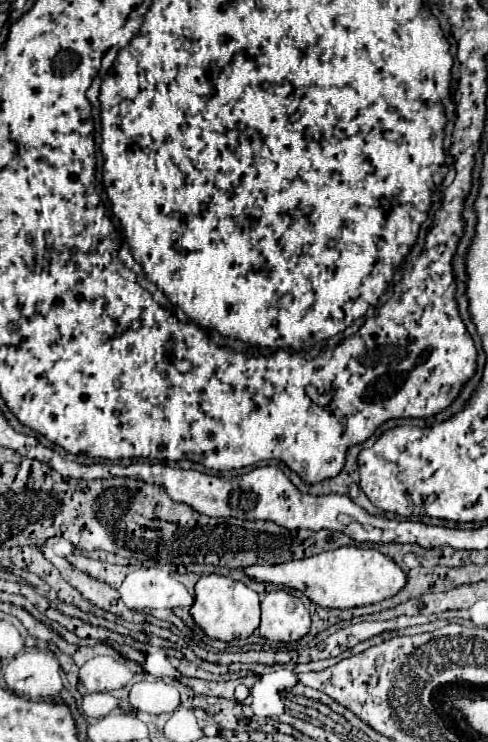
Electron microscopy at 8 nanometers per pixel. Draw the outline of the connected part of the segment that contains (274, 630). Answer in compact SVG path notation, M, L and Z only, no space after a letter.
M276 590L262 600L260 634L274 642L300 640L310 630L310 614L300 598Z

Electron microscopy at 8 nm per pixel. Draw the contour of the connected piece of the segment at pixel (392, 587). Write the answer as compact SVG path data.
M344 546L332 552L322 552L310 558L278 564L278 566L250 566L244 570L258 582L270 582L302 590L314 604L324 608L356 608L392 598L406 586L404 570L376 548Z

